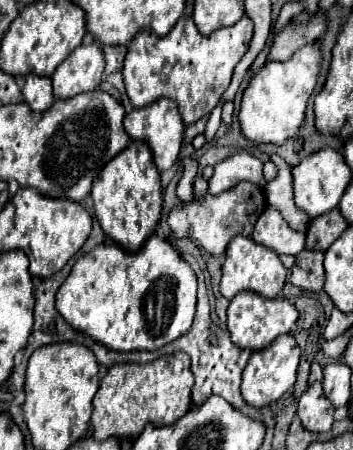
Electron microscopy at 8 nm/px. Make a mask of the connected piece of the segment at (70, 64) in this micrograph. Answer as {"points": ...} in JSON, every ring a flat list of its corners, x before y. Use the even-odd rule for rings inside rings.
{"points":[[99,43,79,45,53,73,55,99,71,99,85,91,95,91,101,83,105,59]]}

